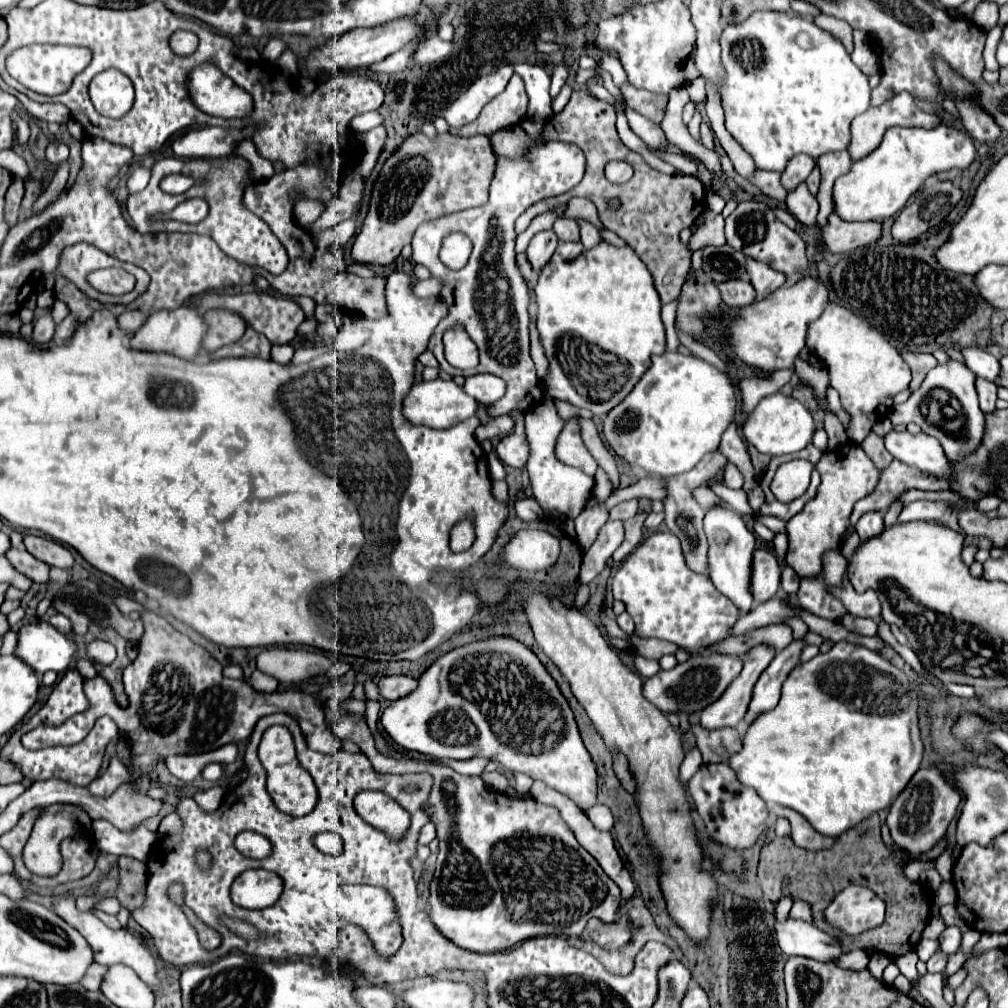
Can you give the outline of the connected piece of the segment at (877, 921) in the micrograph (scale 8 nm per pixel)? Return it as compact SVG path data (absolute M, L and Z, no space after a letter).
M848 886L836 898L836 922L868 922L876 928L884 922L884 902L864 886Z

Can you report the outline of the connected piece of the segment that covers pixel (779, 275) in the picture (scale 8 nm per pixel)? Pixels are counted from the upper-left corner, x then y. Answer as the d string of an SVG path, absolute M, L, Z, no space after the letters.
M746 258L746 272L750 276L750 282L752 282L756 294L758 294L756 300L764 300L768 294L778 290L786 282L784 272L774 270L766 262L760 262L754 258Z

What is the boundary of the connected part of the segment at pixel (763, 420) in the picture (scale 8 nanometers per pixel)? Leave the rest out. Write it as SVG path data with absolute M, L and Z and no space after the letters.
M782 392L762 398L760 404L754 408L754 412L748 416L748 422L744 422L742 426L742 434L748 440L748 444L754 446L758 452L770 456L800 452L812 442L814 430L816 430L814 418L810 410L798 398L786 396Z

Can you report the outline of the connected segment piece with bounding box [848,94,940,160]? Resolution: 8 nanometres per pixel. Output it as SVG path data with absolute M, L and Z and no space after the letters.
M898 94L894 98L890 98L888 102L884 102L884 106L878 106L878 108L868 108L864 114L860 114L854 122L852 122L852 140L848 144L848 154L852 160L860 160L864 158L866 154L870 154L872 150L876 150L876 146L880 146L882 142L882 136L888 128L892 126L918 126L918 128L936 128L940 124L940 118L932 116L932 114L926 114L922 112L914 98L910 94Z

